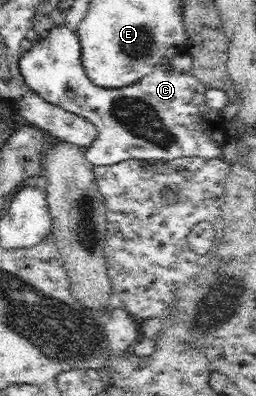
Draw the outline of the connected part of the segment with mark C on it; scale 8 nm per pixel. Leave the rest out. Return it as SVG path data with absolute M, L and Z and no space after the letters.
M56 19L56 25L48 30L45 38L40 38L38 42L33 43L32 48L25 52L21 58L19 58L19 71L25 79L25 83L29 85L29 90L34 90L35 94L39 94L41 98L45 99L45 102L57 105L69 112L74 112L75 114L81 116L81 118L87 119L87 121L92 122L96 129L98 130L99 138L93 141L91 146L85 148L85 158L89 163L94 166L99 165L111 165L123 162L127 159L139 159L146 161L155 161L155 160L165 160L170 161L173 159L181 157L201 157L206 158L207 160L213 160L213 158L223 158L223 148L227 144L229 137L225 131L225 121L220 116L220 109L214 109L209 107L205 103L205 92L206 86L200 81L197 80L196 76L193 76L192 73L192 58L189 53L179 53L173 56L173 58L167 58L163 64L157 65L154 68L154 71L147 76L144 76L140 82L129 85L128 87L118 87L118 88L100 88L97 85L94 85L91 82L91 79L87 76L87 73L83 70L83 65L81 64L81 43L79 43L79 35L77 35L77 29L72 30L59 19Z

